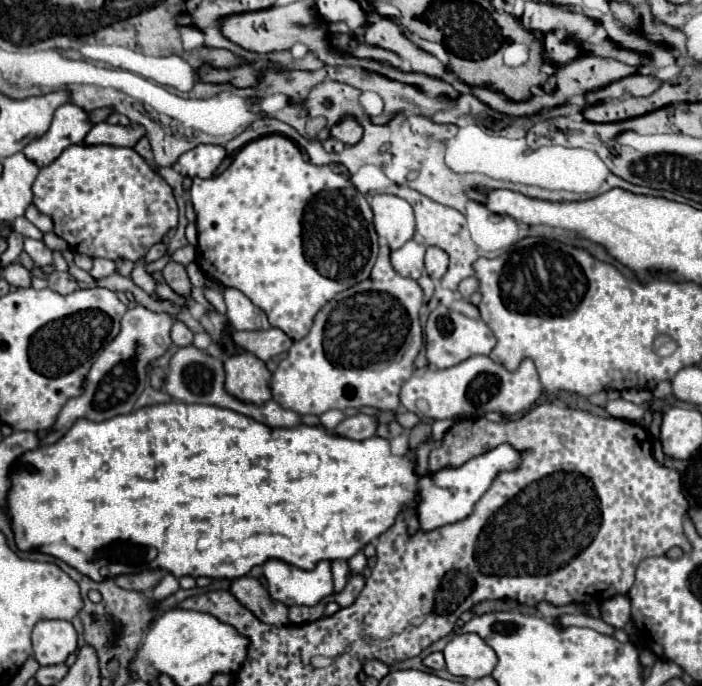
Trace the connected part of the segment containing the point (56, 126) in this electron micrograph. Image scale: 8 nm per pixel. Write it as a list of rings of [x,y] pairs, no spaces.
[[[71,102],[63,104],[55,110],[49,130],[41,138],[35,138],[31,144],[27,144],[23,148],[23,154],[39,168],[45,168],[55,162],[65,148],[81,144],[89,130],[91,124],[87,112]]]

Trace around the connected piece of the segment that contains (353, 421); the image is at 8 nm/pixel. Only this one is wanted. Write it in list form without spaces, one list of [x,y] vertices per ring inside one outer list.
[[[357,414],[357,416],[345,418],[345,420],[333,430],[333,434],[339,434],[339,436],[351,438],[351,440],[363,440],[363,438],[375,436],[375,430],[377,430],[377,418],[375,418],[375,416]]]

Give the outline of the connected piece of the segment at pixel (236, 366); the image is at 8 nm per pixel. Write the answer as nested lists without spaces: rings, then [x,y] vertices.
[[[249,352],[235,354],[225,362],[225,390],[241,402],[255,402],[261,406],[271,400],[269,380],[271,374],[265,362]]]

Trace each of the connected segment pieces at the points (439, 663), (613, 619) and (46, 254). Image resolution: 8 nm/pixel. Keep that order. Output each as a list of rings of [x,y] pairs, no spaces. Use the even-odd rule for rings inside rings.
[[[433,652],[433,654],[429,654],[425,660],[423,660],[423,664],[425,664],[425,668],[429,668],[429,670],[441,670],[441,668],[445,668],[445,660],[443,660],[443,654],[441,652]]]
[[[623,594],[613,596],[611,600],[605,600],[603,602],[603,606],[601,606],[601,618],[607,624],[611,624],[613,628],[619,628],[621,630],[631,620],[629,608],[631,608],[631,604],[629,604],[629,598],[627,596],[623,596]]]
[[[25,238],[25,252],[31,256],[31,260],[37,264],[37,266],[49,266],[53,262],[51,258],[51,250],[39,242],[39,240],[31,240],[31,238]]]

